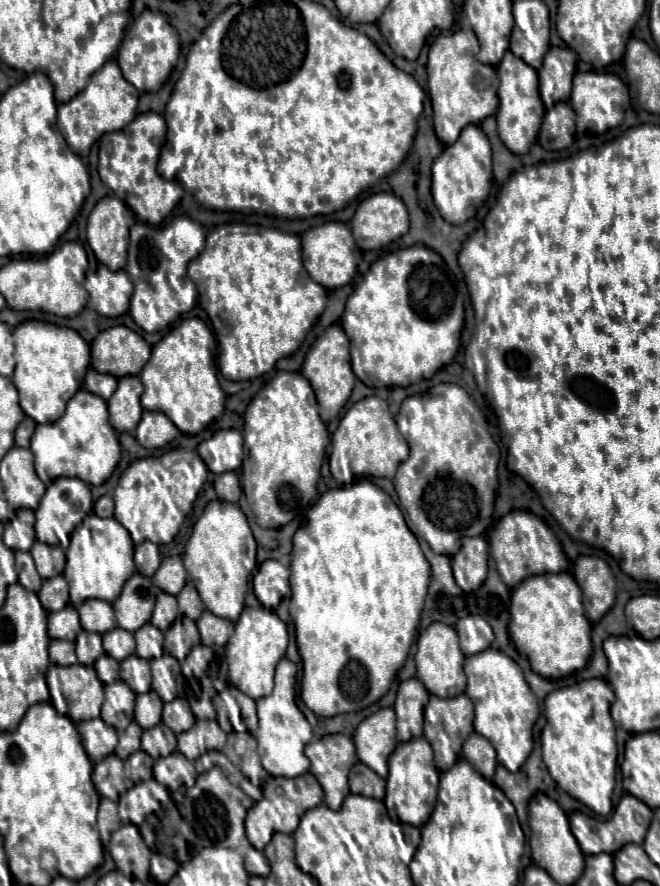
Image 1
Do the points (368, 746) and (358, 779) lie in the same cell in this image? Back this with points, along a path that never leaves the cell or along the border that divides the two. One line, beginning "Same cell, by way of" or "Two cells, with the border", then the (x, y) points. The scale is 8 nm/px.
Two cells, with the border (358, 761), (361, 761), (365, 766), (374, 770), (375, 774), (385, 779)

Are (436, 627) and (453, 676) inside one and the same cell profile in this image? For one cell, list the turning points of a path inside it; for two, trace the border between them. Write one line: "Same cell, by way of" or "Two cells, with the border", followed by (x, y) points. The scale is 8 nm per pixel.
Same cell, by way of (434, 640), (451, 670)

